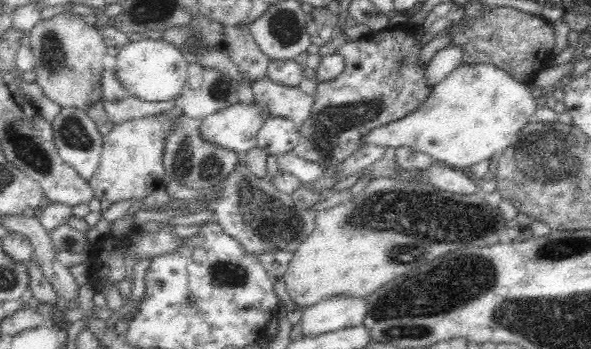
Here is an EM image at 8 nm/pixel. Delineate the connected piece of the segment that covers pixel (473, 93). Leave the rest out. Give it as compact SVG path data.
M463 63L452 73L448 73L443 81L440 81L429 99L406 115L405 118L386 123L360 135L360 145L377 145L387 147L410 147L422 153L431 155L435 161L443 162L446 166L453 166L455 169L463 170L484 159L490 159L494 153L499 154L511 143L514 143L517 134L529 124L535 111L538 109L530 83L520 82L514 79L509 73L500 69L493 63Z

